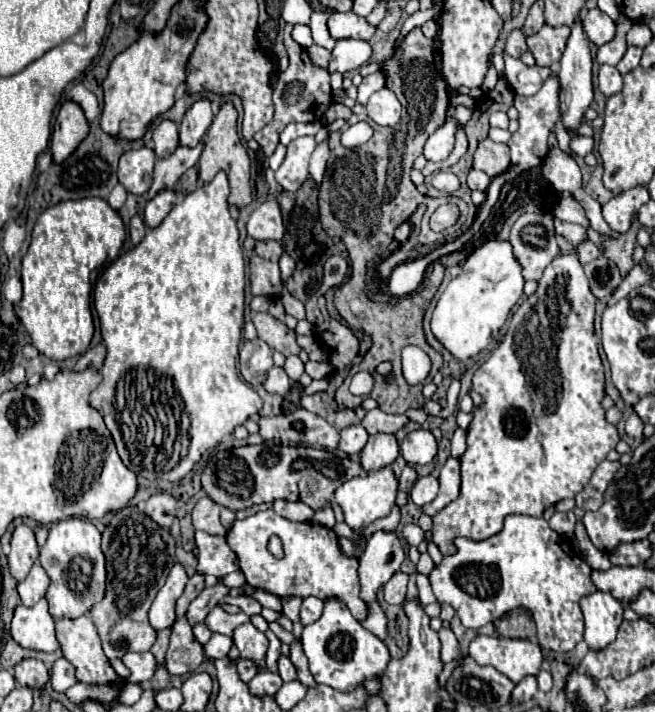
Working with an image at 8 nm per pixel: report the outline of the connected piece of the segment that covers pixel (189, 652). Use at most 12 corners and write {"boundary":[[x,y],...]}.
{"boundary":[[186,619],[172,627],[166,667],[174,675],[206,659]]}

